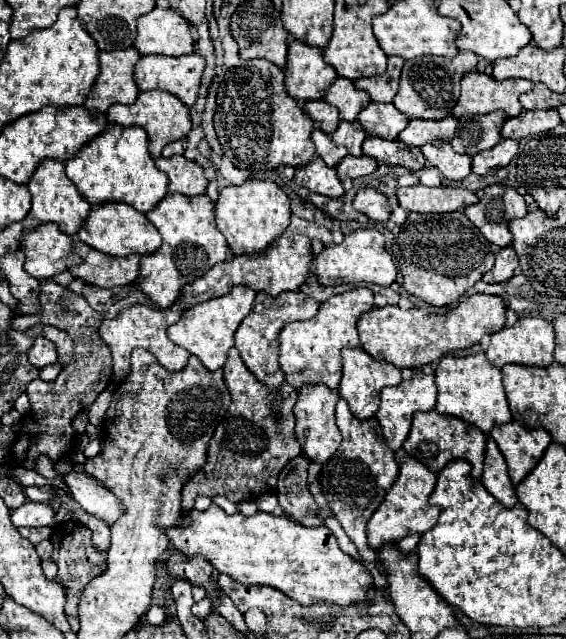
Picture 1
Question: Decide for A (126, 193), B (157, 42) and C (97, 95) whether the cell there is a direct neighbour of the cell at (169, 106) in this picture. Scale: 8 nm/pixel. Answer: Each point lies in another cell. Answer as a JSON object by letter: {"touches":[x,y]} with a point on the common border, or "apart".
{"A":{"touches":[139,127]},"B":"apart","C":{"touches":[122,103]}}

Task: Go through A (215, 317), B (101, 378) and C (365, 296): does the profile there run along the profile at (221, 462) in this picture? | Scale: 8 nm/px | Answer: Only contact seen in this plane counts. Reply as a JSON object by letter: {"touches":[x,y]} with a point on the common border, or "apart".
{"A":{"touches":[227,357]},"B":"apart","C":{"touches":[291,385]}}

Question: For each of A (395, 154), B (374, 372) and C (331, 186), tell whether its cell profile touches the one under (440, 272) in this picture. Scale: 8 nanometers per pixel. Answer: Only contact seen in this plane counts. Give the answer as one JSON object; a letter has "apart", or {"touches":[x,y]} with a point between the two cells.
{"A":"apart","B":"apart","C":"apart"}

